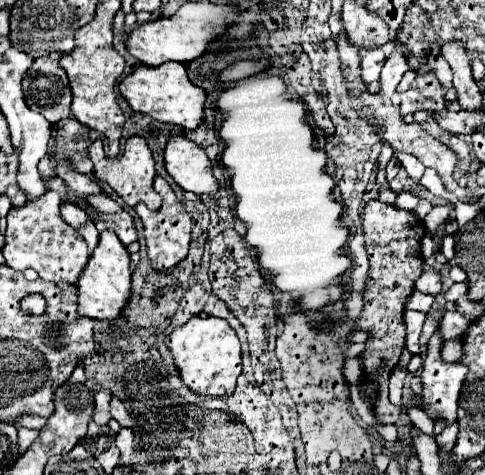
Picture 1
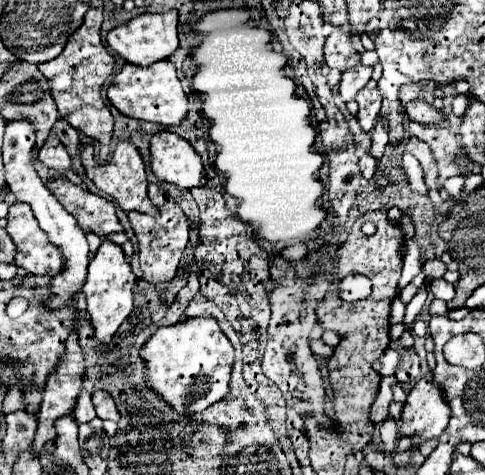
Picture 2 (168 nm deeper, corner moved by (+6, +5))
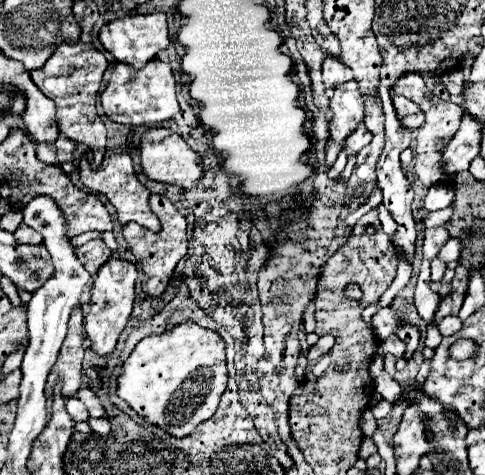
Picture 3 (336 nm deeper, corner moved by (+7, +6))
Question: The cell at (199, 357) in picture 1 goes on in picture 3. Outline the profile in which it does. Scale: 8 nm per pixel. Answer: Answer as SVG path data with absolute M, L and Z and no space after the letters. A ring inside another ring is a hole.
M182 322L178 326L174 326L168 332L156 334L156 336L148 336L144 340L140 340L136 344L136 348L132 350L132 354L128 356L128 360L122 366L122 374L118 378L118 390L116 394L138 414L142 416L148 424L164 428L170 436L176 438L184 438L188 434L192 434L192 430L214 416L220 396L226 390L226 382L228 382L228 372L226 372L226 354L224 354L224 340L208 330L198 326L196 322Z

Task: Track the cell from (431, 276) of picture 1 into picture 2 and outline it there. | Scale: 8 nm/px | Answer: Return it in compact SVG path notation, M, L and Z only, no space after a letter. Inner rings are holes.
M433 259L433 261L423 263L423 273L429 279L441 279L445 275L445 271L447 271L447 267L445 267L445 263L441 259Z

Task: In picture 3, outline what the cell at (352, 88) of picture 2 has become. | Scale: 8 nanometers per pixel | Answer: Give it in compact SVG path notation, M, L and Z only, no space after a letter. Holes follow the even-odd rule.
M354 80L334 90L334 96L330 98L330 110L332 110L332 120L328 122L330 138L326 144L326 166L328 168L332 168L346 138L358 128L362 114L364 114L364 100L360 98L358 84Z

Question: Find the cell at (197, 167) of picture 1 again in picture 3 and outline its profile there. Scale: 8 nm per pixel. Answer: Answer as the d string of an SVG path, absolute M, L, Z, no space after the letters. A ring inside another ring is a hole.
M150 128L142 136L140 156L142 156L142 172L150 180L156 180L156 182L176 184L180 188L192 188L194 184L198 184L198 180L204 174L200 156L184 142L182 136L178 136L176 132L172 132L168 128Z

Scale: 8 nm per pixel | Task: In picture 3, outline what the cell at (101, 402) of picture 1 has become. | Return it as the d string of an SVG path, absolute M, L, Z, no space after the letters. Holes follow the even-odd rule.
M68 398L66 400L66 410L74 422L86 422L88 420L88 410L78 398Z

